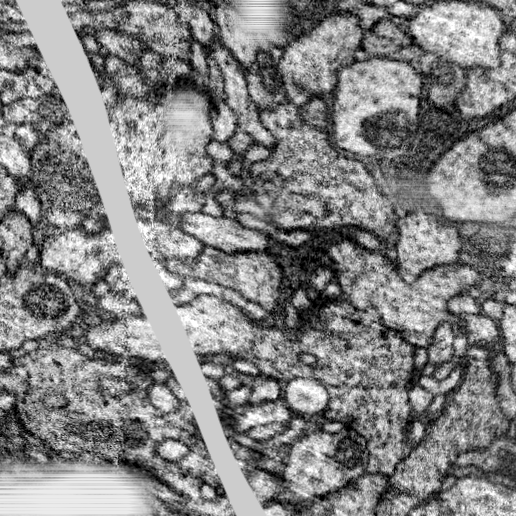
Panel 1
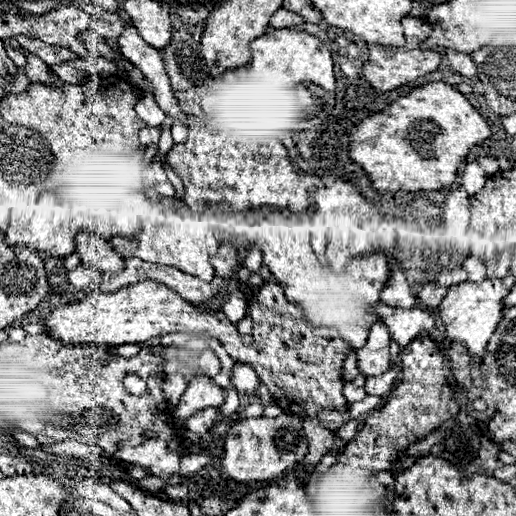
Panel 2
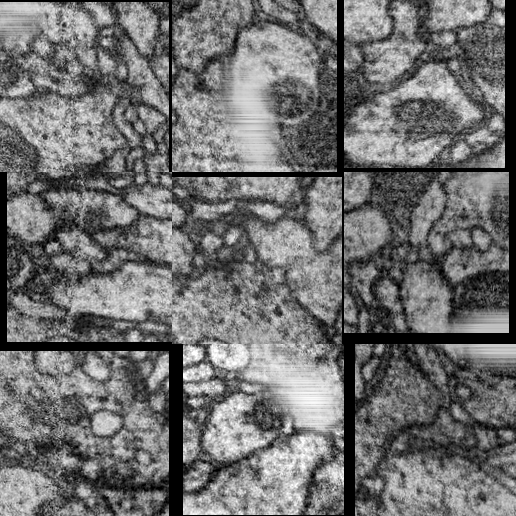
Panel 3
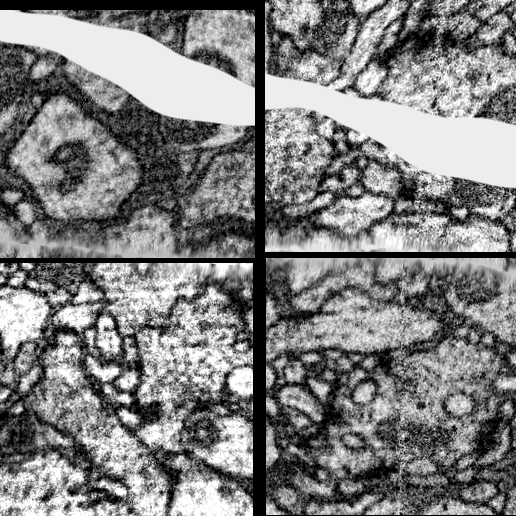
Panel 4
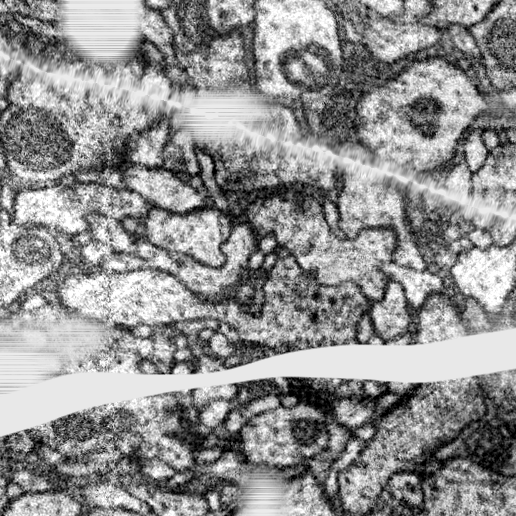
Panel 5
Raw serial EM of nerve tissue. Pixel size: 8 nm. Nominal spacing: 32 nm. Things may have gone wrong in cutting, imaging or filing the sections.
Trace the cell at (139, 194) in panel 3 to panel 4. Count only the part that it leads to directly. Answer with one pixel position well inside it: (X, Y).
(353, 215)

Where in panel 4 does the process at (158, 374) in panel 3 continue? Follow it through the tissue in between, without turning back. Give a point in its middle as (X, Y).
(294, 372)

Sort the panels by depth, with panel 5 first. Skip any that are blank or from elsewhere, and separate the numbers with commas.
5, 2, 4, 1, 3

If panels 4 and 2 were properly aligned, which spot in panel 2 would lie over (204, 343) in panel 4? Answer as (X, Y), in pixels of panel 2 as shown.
(281, 345)

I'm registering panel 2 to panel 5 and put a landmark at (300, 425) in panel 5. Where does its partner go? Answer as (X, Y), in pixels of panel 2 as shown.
(282, 433)

